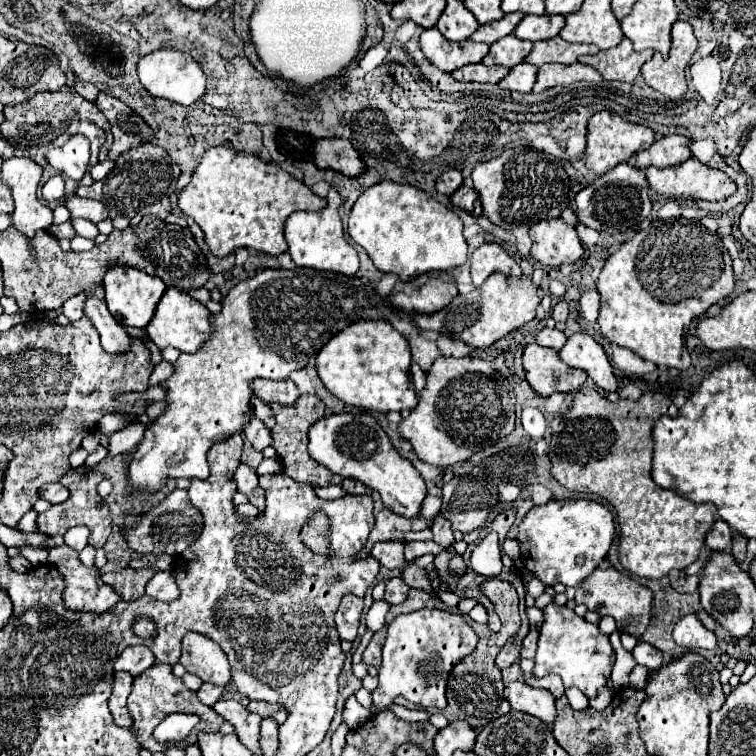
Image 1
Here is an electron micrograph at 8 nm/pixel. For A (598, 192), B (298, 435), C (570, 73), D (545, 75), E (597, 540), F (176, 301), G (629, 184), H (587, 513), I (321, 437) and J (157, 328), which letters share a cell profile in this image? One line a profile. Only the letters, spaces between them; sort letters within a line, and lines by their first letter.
A G
B
C D
E H
F J
I

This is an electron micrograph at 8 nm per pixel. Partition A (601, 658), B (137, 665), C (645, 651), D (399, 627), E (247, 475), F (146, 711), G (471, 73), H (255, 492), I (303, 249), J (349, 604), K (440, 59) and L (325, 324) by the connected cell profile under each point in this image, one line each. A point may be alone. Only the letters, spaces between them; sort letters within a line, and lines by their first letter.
A
B
C
D
E H
F
G
I
J
K
L

